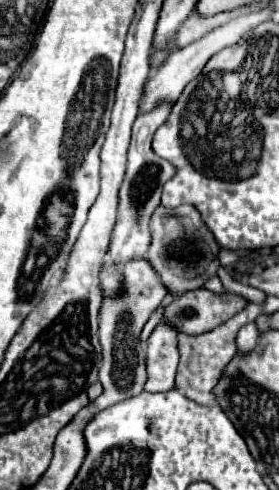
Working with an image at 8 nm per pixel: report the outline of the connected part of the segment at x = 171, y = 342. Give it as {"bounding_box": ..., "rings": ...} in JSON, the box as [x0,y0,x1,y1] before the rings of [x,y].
{"bounding_box":[147,324,179,392],"rings":[[[159,324],[149,336],[147,344],[147,392],[167,392],[175,386],[175,374],[179,364],[177,330],[169,324]]]}

